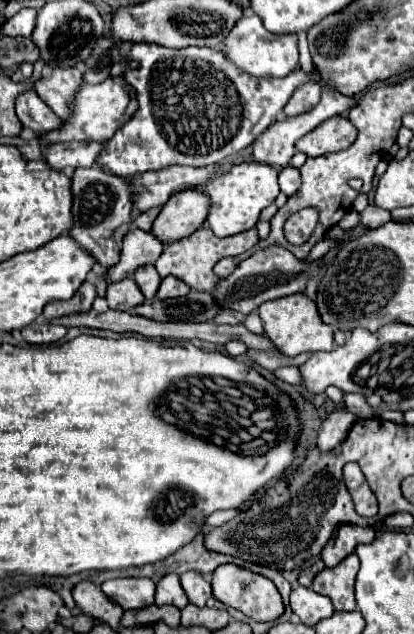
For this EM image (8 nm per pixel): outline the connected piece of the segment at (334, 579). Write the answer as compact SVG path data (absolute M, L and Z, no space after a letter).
M350 554L344 558L342 564L336 568L324 568L312 584L312 590L318 594L324 594L332 598L332 604L336 610L356 610L356 600L354 600L354 582L358 574L360 562L356 554Z

